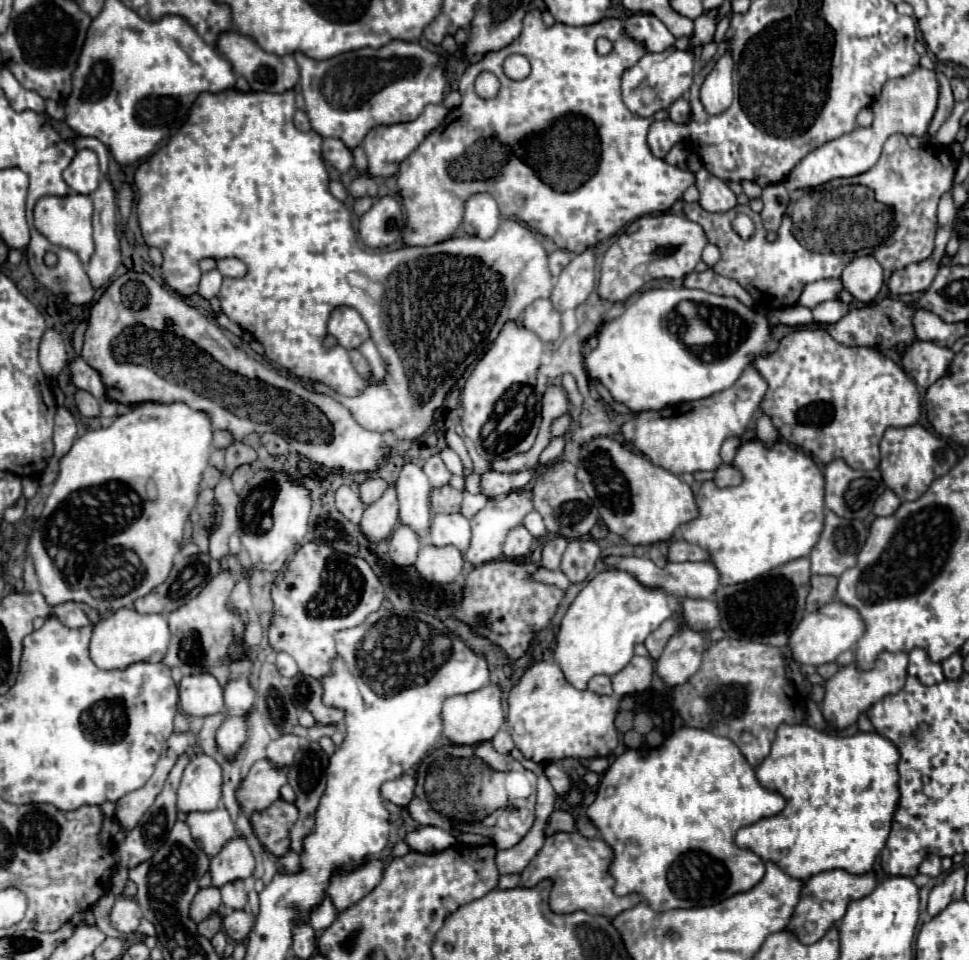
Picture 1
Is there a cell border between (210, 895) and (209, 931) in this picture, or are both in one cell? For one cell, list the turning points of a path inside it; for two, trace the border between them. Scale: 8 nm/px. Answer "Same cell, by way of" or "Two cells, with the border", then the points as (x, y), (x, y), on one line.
Two cells, with the border (197, 924), (204, 921), (204, 919), (206, 919), (206, 917), (209, 917), (211, 914), (214, 914), (215, 912), (220, 912)

